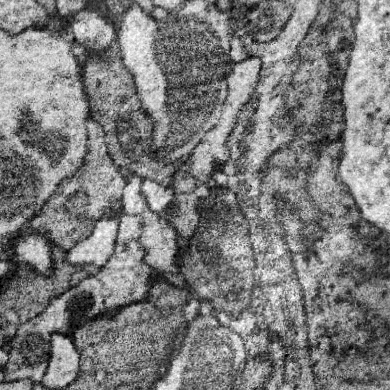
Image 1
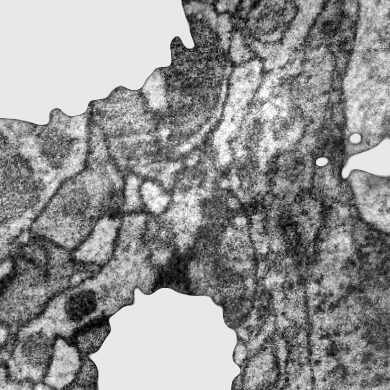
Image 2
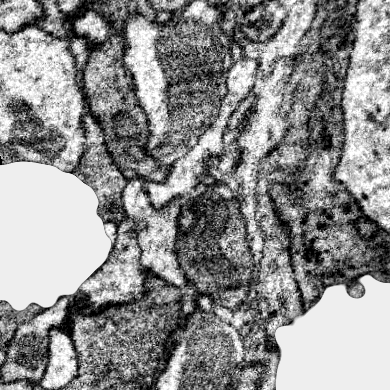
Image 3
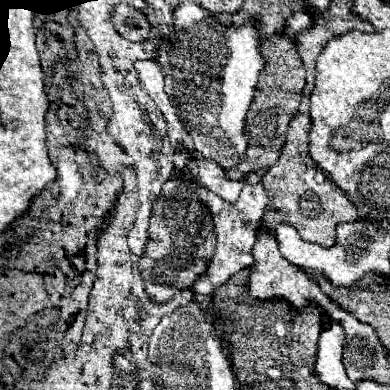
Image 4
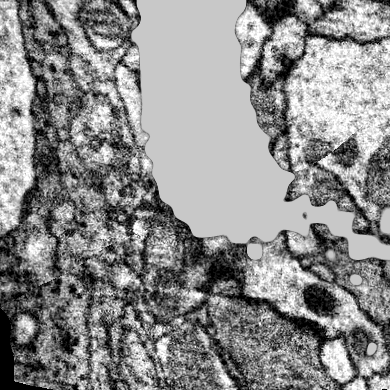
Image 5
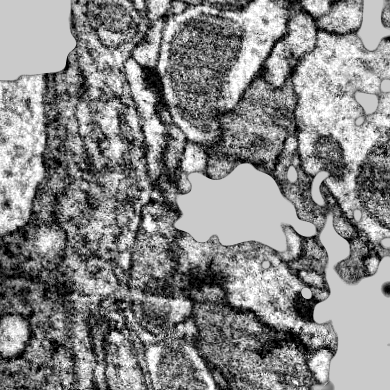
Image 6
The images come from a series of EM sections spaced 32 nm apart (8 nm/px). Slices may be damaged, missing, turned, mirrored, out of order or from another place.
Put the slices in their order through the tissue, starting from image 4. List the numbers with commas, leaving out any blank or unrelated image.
4, 3, 1, 2, 5, 6

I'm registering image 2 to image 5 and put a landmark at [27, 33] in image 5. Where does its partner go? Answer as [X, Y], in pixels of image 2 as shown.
[351, 27]

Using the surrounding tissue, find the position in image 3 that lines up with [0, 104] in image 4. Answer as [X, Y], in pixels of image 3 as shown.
[389, 104]

